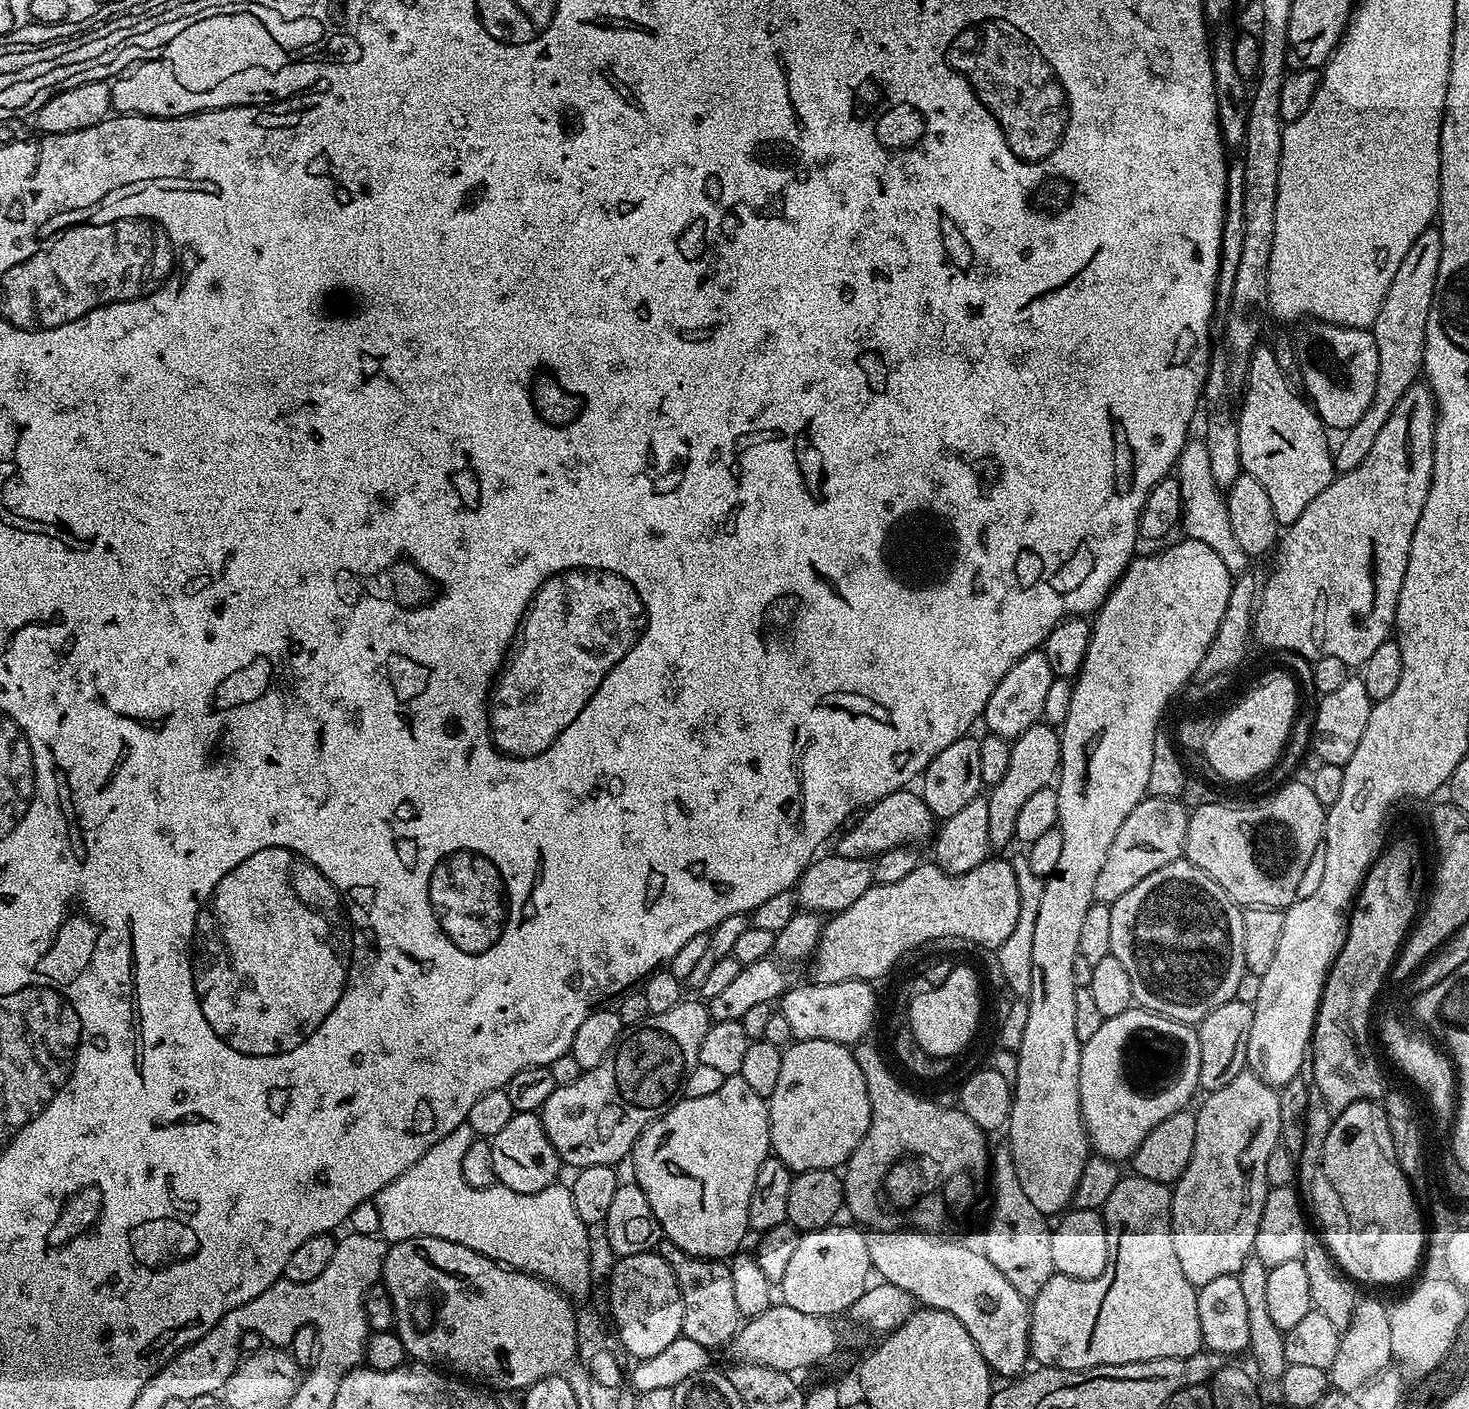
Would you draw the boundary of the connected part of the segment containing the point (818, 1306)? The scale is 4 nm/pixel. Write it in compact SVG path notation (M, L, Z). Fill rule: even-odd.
M856 1226L836 1227L803 1233L780 1279L778 1292L784 1295L783 1303L802 1310L802 1314L839 1317L839 1312L847 1313L869 1287L872 1263L867 1235Z

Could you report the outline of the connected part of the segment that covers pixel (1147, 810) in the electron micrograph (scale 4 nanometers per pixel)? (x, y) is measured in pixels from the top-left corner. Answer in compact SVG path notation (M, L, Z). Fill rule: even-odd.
M1147 795L1138 806L1134 806L1134 810L1130 810L1130 814L1126 814L1126 822L1122 822L1118 834L1114 834L1114 842L1110 842L1110 851L1106 853L1106 862L1102 862L1098 882L1094 882L1092 898L1095 903L1110 906L1114 902L1118 902L1118 898L1122 898L1122 894L1126 894L1126 890L1138 886L1138 882L1142 882L1142 878L1150 878L1150 874L1154 874L1154 870L1162 870L1162 866L1181 859L1190 812L1187 807L1184 809L1180 803L1179 799L1167 800Z

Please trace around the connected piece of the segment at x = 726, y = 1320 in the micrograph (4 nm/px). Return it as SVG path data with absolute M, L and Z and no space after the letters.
M667 1238L661 1239L659 1246L654 1249L659 1256L667 1262L674 1278L680 1287L684 1309L682 1310L682 1334L698 1342L698 1346L709 1350L723 1349L728 1341L736 1335L740 1329L742 1317L738 1310L738 1302L734 1302L734 1282L732 1281L732 1269L723 1260L707 1260L701 1256L691 1256L682 1250L682 1246L674 1246Z

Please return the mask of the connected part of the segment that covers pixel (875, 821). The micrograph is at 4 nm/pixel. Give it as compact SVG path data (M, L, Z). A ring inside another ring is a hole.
M901 790L890 794L886 798L882 798L878 803L872 805L857 819L855 826L852 828L844 828L839 833L838 839L835 841L835 855L842 858L858 858L866 860L875 858L881 852L886 850L894 850L905 846L920 846L924 839L931 837L934 832L934 817L932 811L926 806L923 795L912 793L912 790Z

